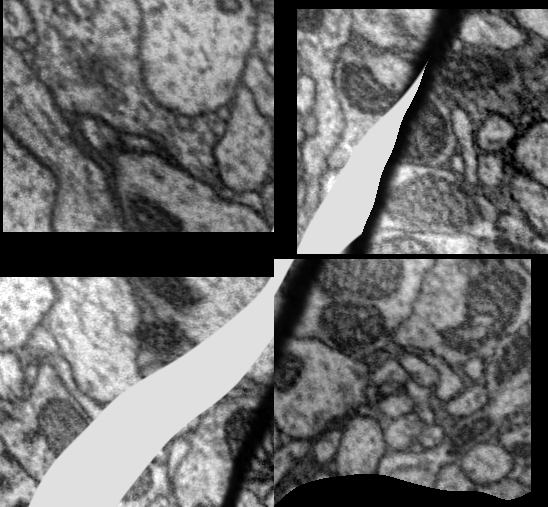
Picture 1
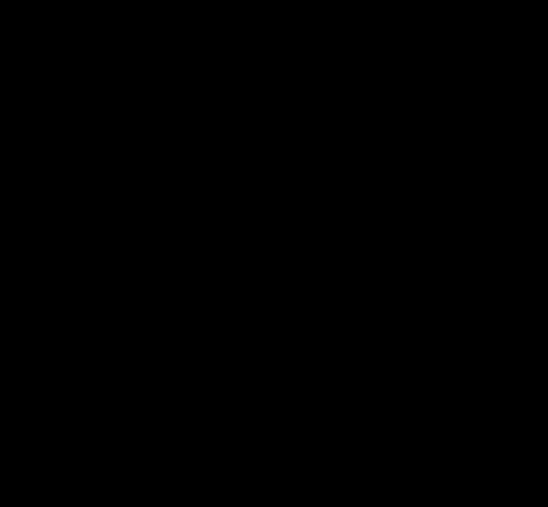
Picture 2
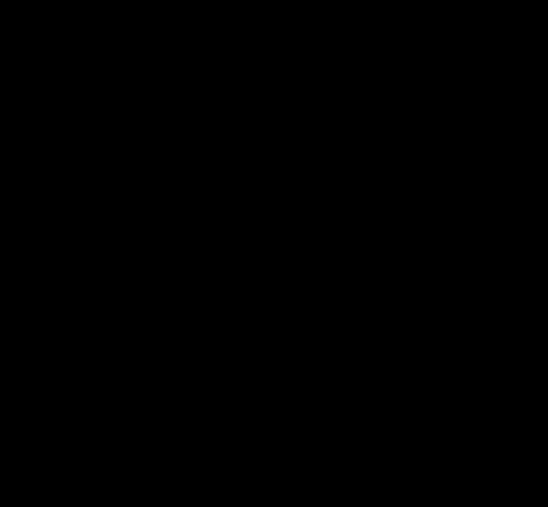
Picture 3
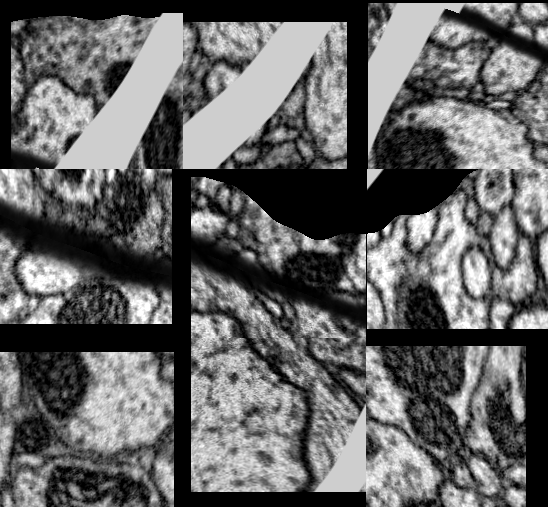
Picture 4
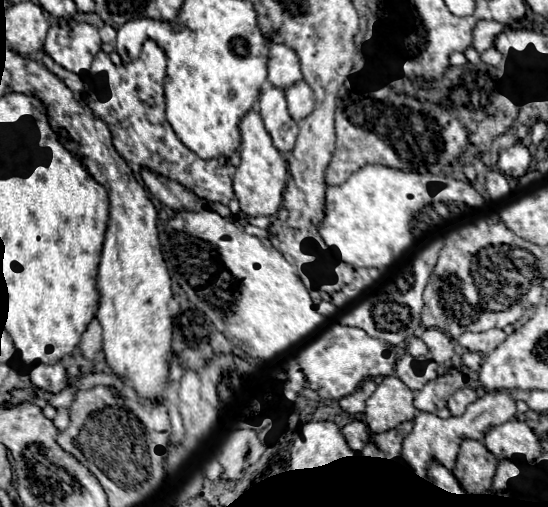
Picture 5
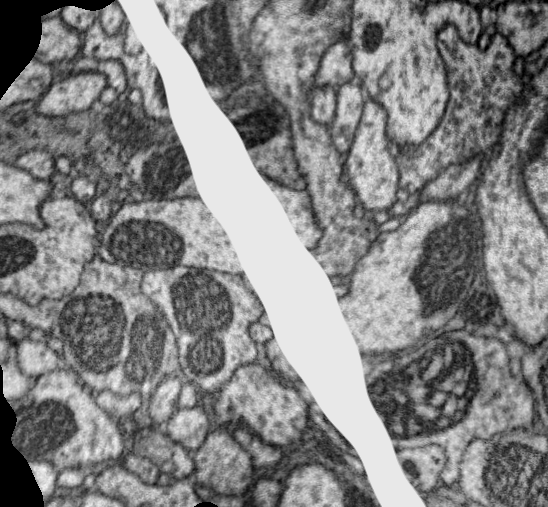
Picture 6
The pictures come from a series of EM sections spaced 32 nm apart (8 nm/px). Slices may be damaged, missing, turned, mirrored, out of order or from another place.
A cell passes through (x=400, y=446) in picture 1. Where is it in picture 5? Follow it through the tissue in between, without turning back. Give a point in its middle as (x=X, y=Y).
(x=437, y=393)

